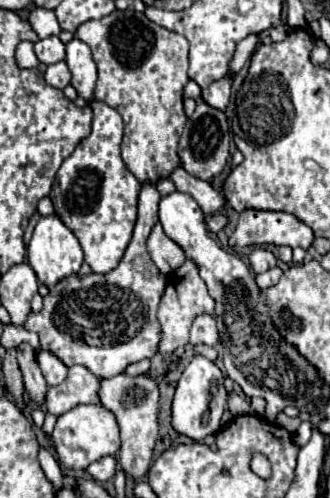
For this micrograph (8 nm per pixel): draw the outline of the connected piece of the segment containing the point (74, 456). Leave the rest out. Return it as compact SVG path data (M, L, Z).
M78 405L68 413L58 417L58 423L52 431L56 455L62 465L74 471L86 469L90 463L106 457L116 455L120 449L120 427L114 413L102 405Z

